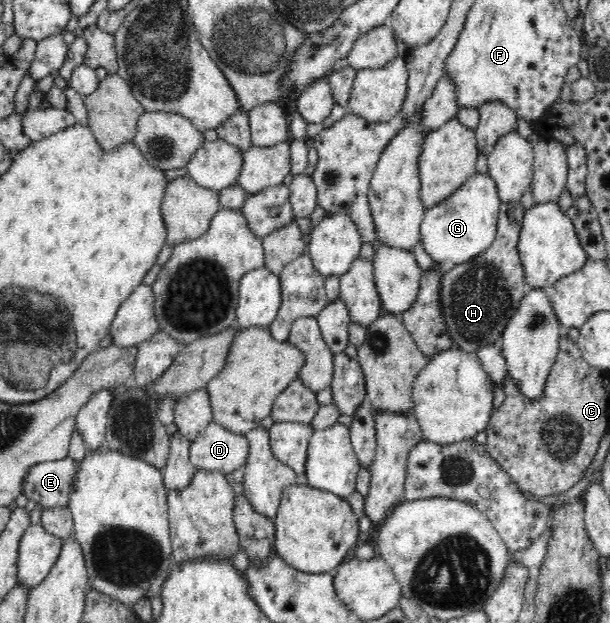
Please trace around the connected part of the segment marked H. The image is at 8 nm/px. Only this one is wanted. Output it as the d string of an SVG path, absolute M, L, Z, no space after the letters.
M520 201L500 204L495 240L476 257L446 267L440 280L440 309L452 344L476 353L479 348L496 344L528 287L517 244L525 209Z

